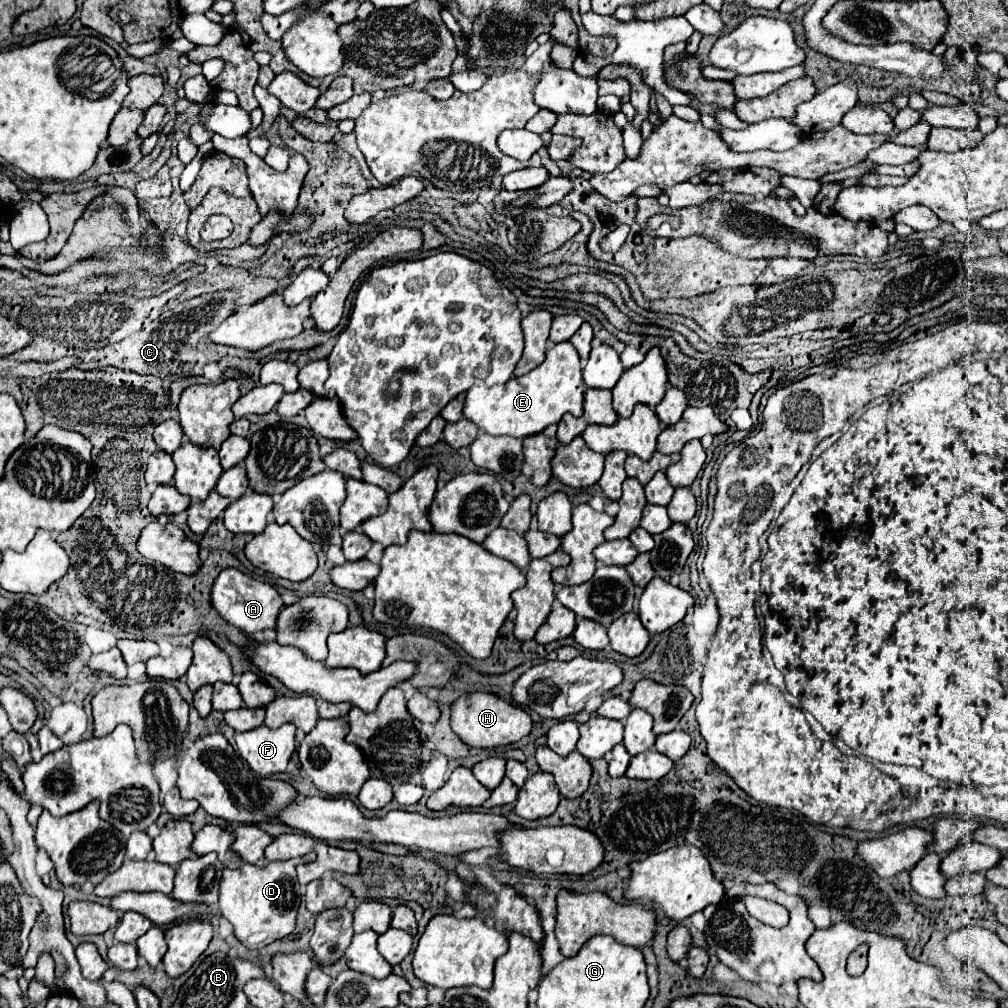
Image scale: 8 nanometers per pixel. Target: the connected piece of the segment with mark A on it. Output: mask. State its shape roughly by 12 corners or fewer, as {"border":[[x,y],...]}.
{"border":[[225,568],[211,604],[247,636],[275,628],[283,600],[271,584]]}

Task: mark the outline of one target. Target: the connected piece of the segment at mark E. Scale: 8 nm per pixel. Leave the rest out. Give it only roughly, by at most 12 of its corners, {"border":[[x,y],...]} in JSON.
{"border":[[571,342],[503,386],[473,386],[465,418],[525,438],[583,414]]}

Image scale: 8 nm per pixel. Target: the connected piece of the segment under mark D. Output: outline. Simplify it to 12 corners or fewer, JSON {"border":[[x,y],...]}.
{"border":[[295,866],[223,870],[219,910],[259,950],[295,928]]}

